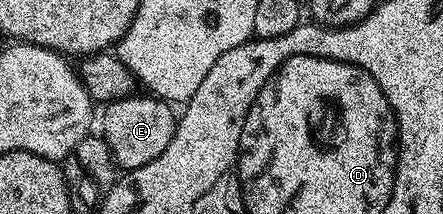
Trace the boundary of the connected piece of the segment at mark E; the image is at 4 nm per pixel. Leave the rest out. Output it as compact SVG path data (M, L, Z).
M155 96L136 97L117 98L103 107L102 137L117 167L124 172L142 168L142 164L150 164L150 160L162 156L162 152L166 152L166 144L170 144L174 136L178 121L177 115L172 115L173 107L164 99Z

